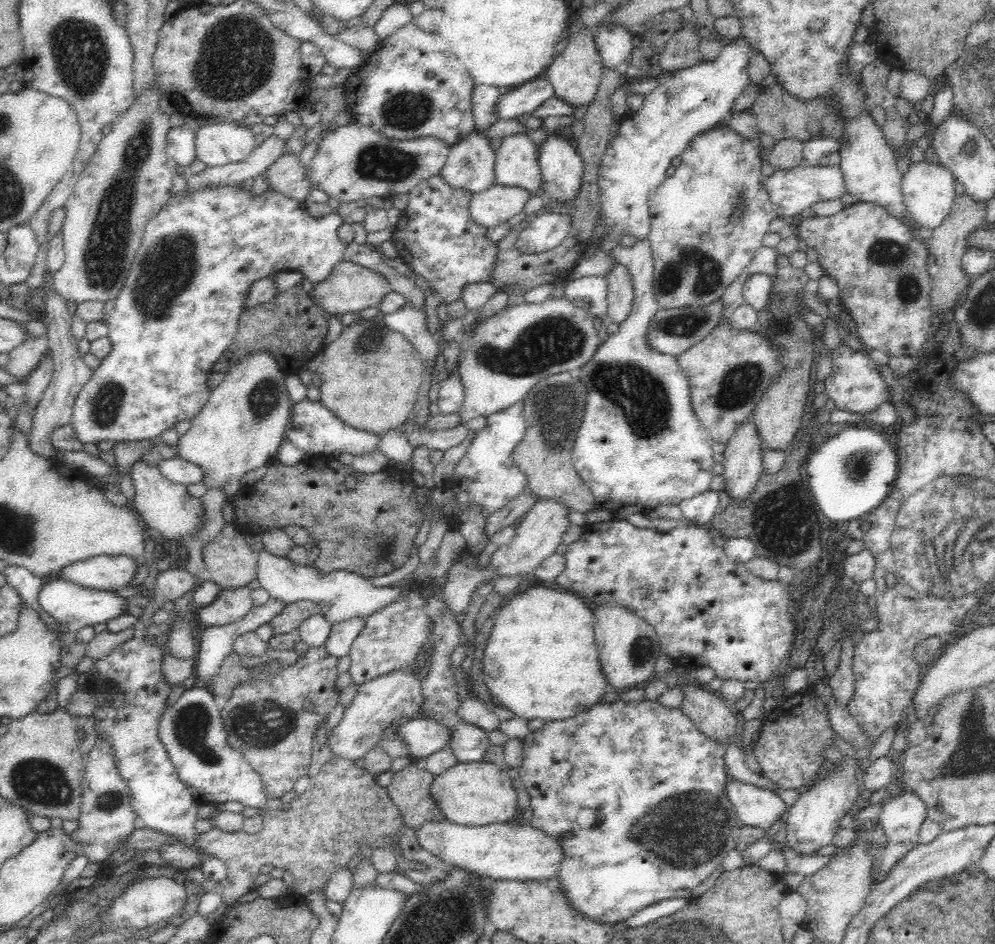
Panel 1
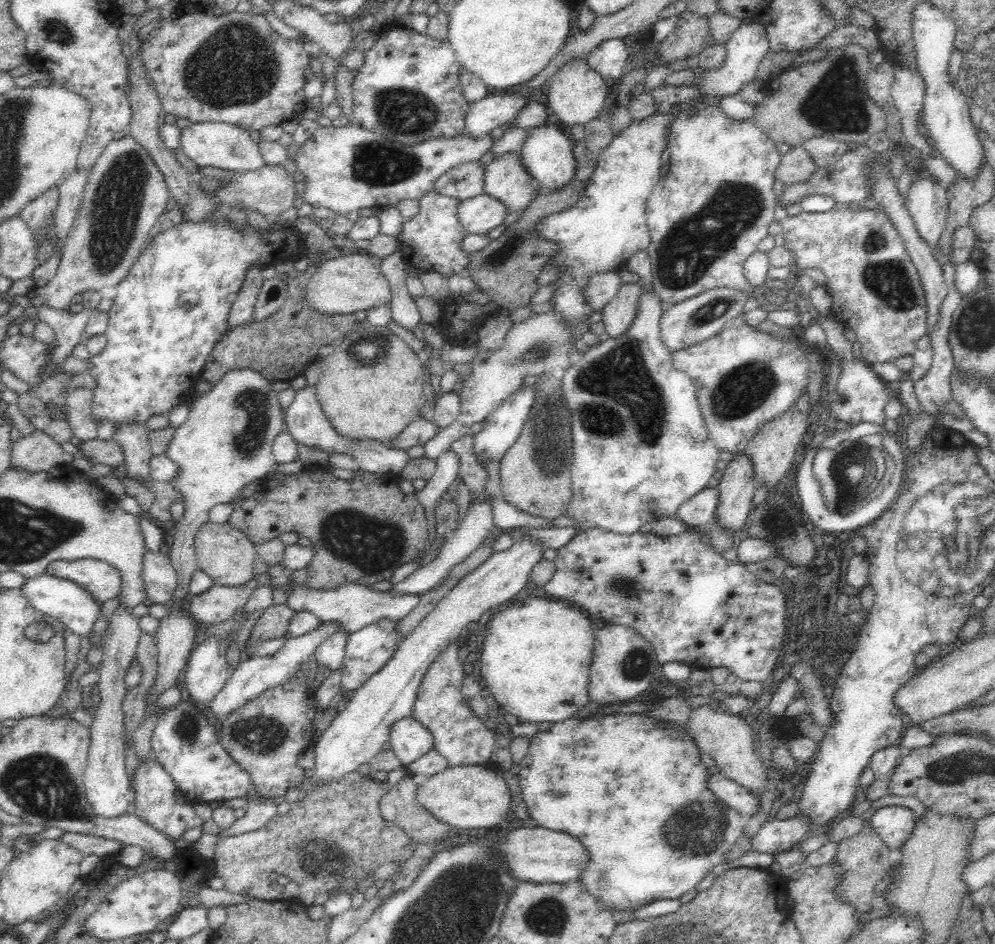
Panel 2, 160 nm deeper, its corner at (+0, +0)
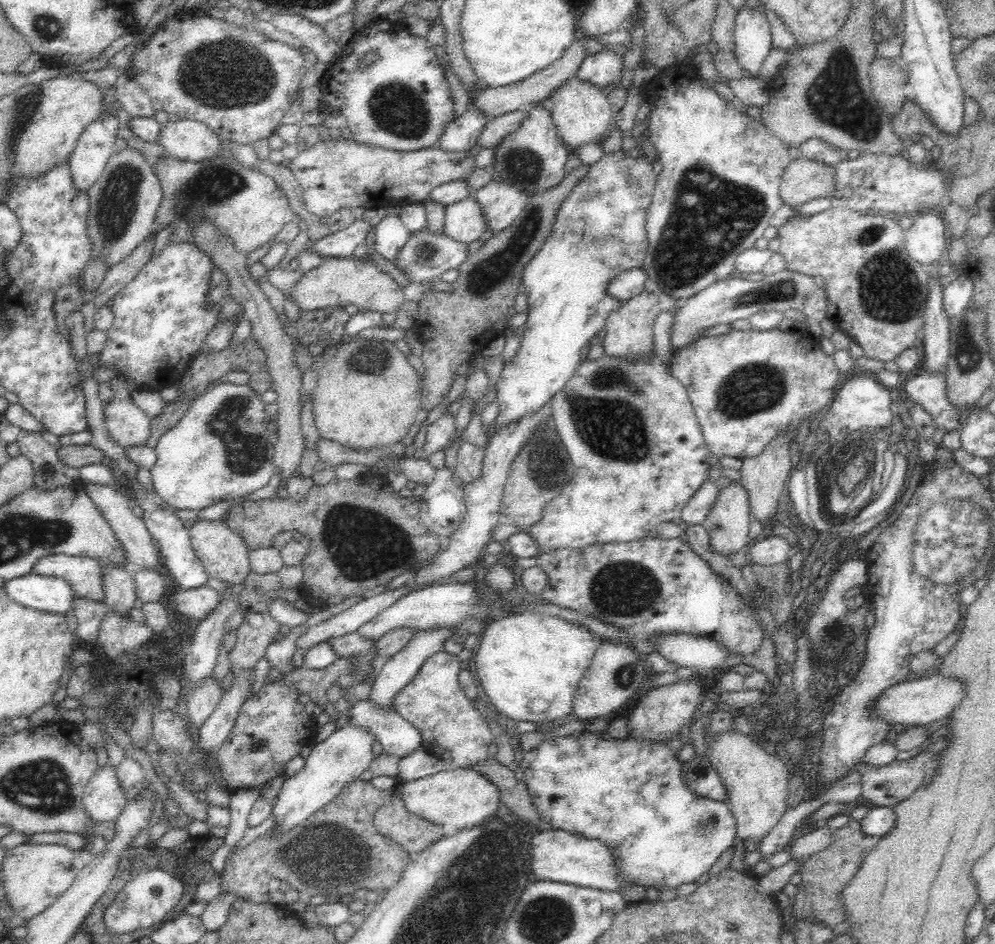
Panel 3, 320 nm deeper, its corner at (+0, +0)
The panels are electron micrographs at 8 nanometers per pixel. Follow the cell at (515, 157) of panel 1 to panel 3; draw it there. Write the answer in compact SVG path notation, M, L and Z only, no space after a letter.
M492 180L477 190L474 200L484 213L484 225L492 235L512 226L528 203L528 194L504 181Z

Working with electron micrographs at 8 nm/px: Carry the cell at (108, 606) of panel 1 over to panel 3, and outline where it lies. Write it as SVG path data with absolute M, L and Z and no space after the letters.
M32 572L6 580L4 591L14 602L24 606L63 615L72 612L72 589L63 578L37 575Z

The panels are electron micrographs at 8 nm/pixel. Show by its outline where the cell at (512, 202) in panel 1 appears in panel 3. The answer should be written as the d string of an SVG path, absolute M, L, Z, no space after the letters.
M470 198L454 202L444 210L444 228L442 232L448 238L467 245L478 240L486 231L484 213L477 202Z

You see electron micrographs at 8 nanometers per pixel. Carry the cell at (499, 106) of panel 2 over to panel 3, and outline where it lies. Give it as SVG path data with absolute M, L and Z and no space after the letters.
M467 109L459 118L447 124L435 146L446 152L467 151L477 144L484 124L490 119L476 109Z

